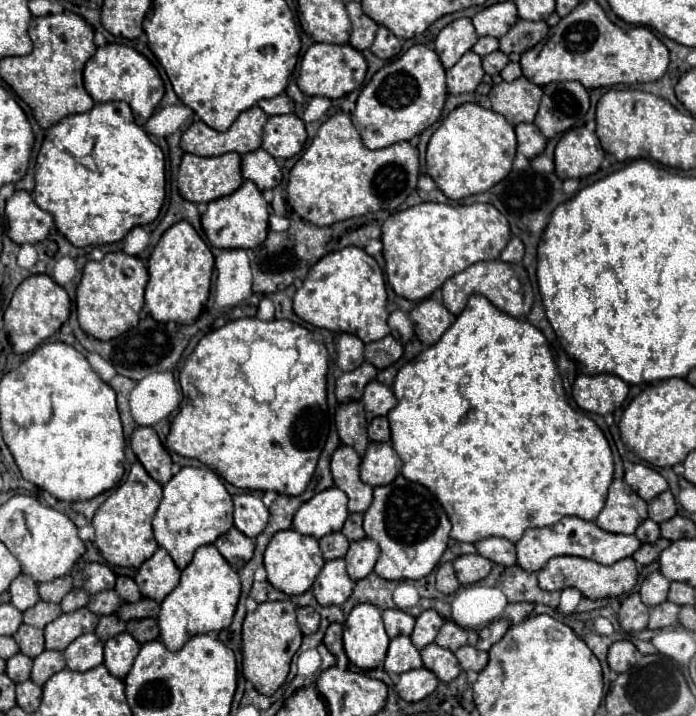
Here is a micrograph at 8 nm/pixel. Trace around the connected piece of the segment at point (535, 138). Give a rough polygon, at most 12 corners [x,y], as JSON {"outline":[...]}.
{"outline":[[517,124],[517,152],[529,160],[547,140],[535,124]]}

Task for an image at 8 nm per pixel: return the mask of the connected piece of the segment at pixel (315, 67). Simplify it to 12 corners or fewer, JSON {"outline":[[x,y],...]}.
{"outline":[[315,42],[297,86],[335,98],[361,88],[367,62],[350,44]]}

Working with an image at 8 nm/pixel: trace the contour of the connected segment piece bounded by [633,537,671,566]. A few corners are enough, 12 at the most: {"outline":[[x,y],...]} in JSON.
{"outline":[[662,537],[643,546],[633,554],[641,566],[659,558],[670,541]]}

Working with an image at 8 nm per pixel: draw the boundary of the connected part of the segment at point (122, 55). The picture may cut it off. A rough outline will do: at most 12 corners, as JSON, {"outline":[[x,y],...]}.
{"outline":[[127,44],[85,64],[95,102],[127,102],[143,126],[165,92],[157,68]]}

